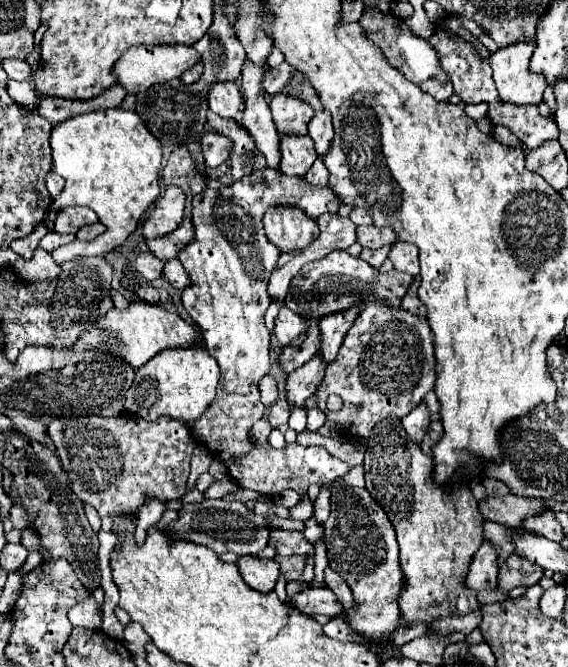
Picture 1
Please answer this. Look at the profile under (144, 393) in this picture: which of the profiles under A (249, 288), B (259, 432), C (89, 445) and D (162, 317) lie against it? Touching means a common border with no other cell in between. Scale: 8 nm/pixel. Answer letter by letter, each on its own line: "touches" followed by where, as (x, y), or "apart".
A: touches (216, 385)
B: apart
C: touches (156, 420)
D: touches (165, 350)

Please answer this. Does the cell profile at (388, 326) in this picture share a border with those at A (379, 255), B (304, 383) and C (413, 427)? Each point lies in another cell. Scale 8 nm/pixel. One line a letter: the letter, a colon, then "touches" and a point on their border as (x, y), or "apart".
A: apart
B: touches (321, 380)
C: touches (412, 409)

